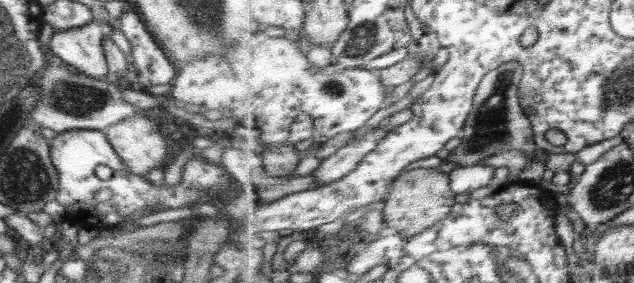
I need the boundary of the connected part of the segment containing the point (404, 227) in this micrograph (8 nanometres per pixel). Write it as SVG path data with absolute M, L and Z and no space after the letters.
M437 168L404 172L396 180L390 198L382 209L385 214L385 226L398 229L398 233L406 235L410 240L449 218L454 206L458 205L456 196L451 174L439 172Z

